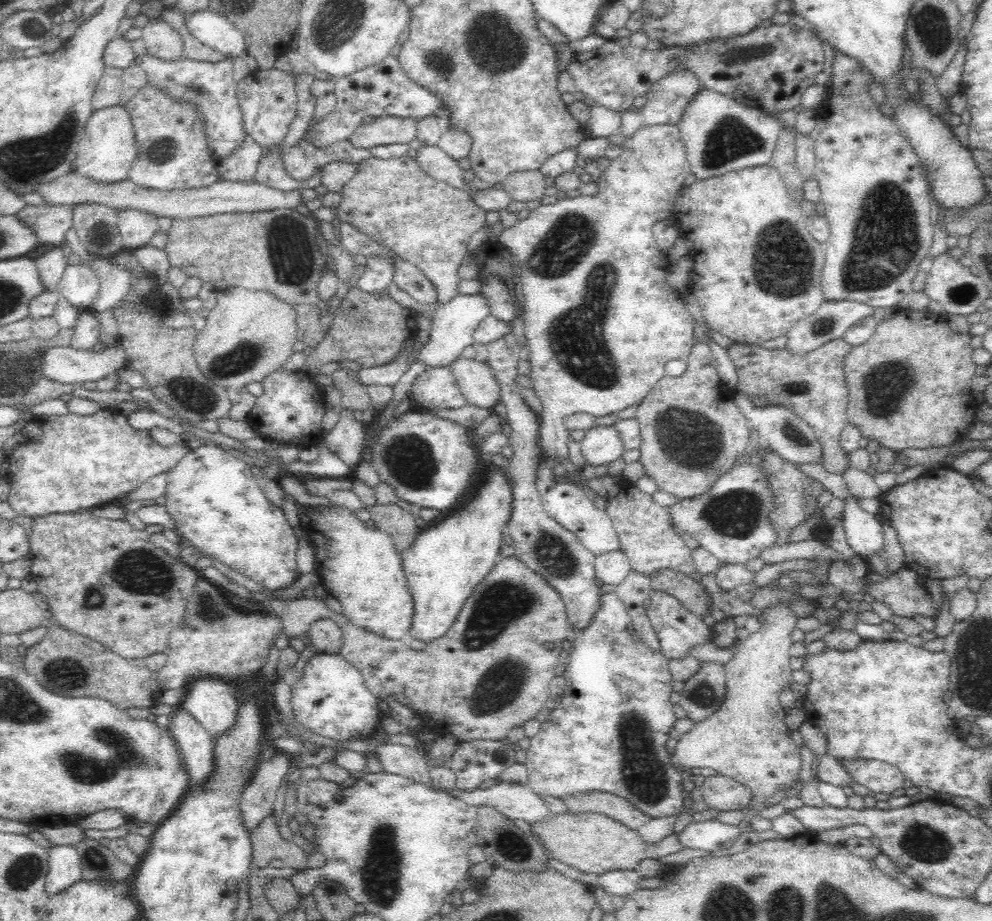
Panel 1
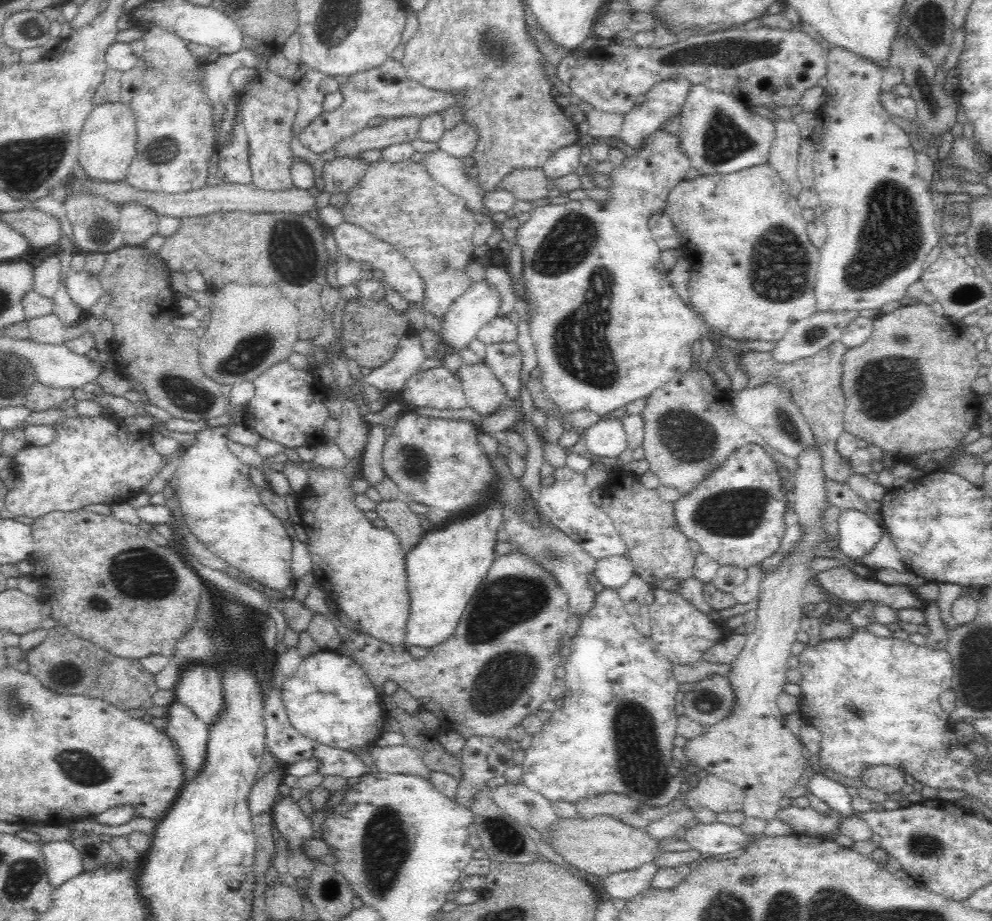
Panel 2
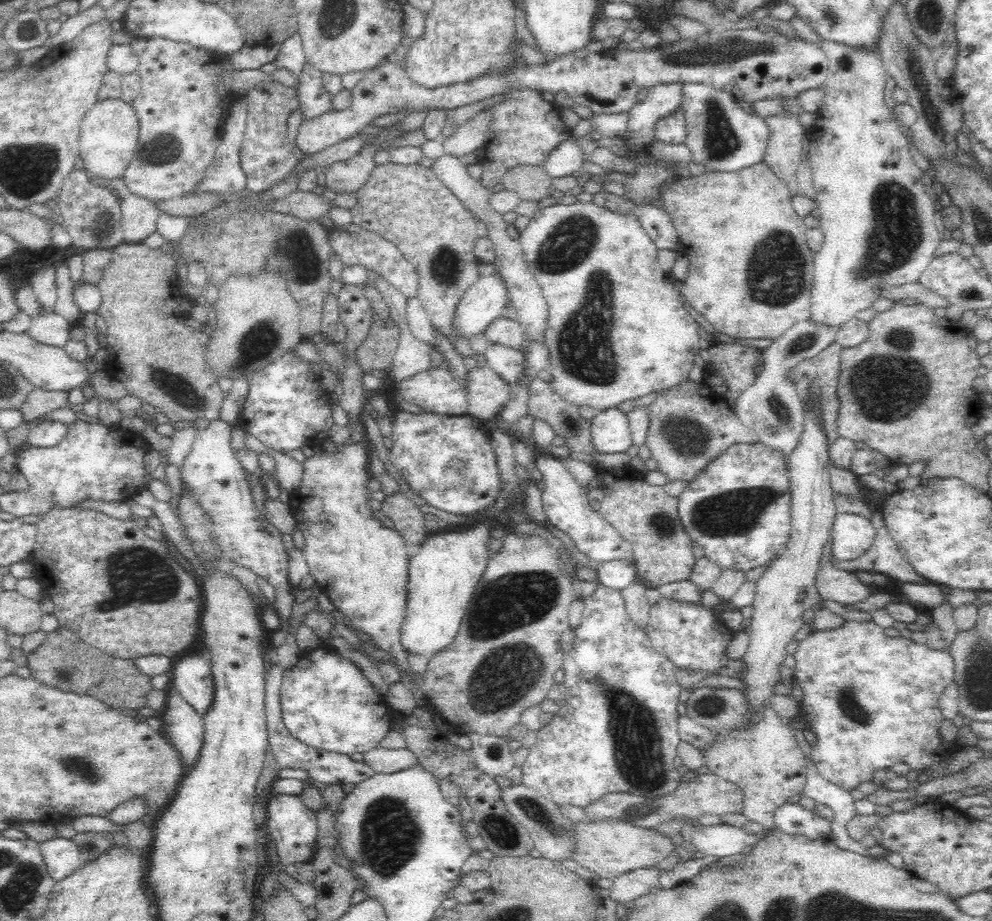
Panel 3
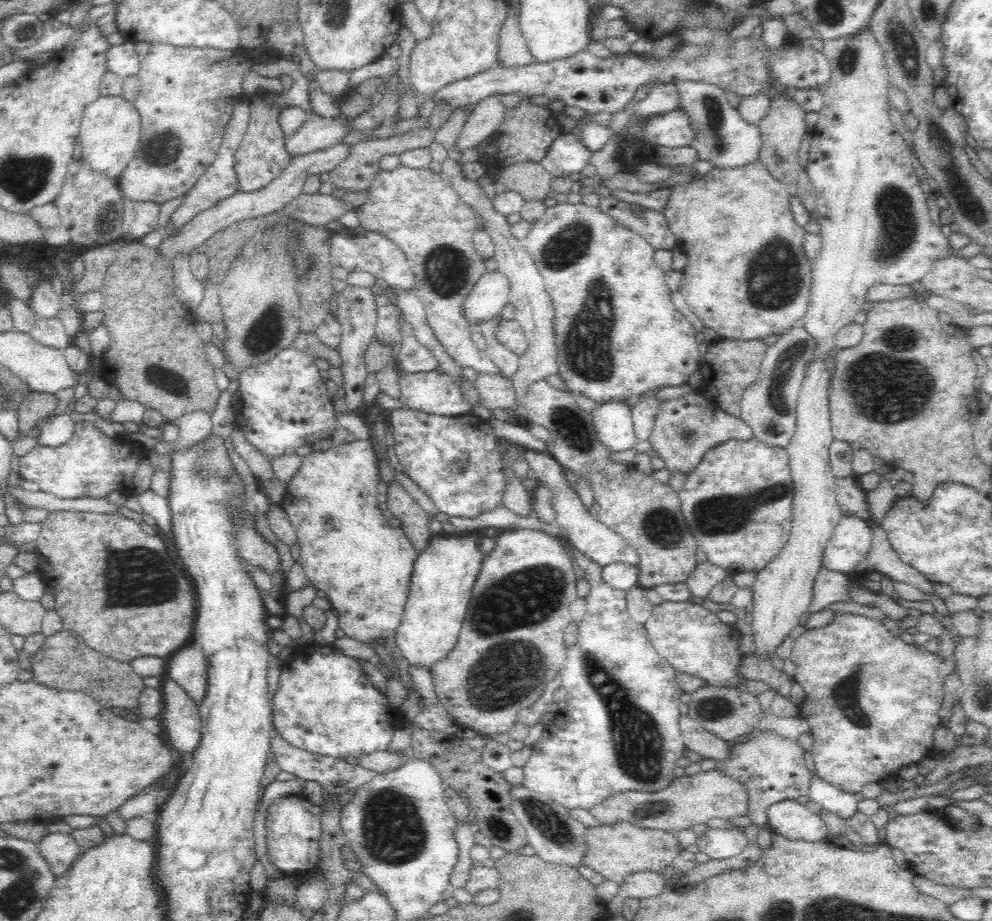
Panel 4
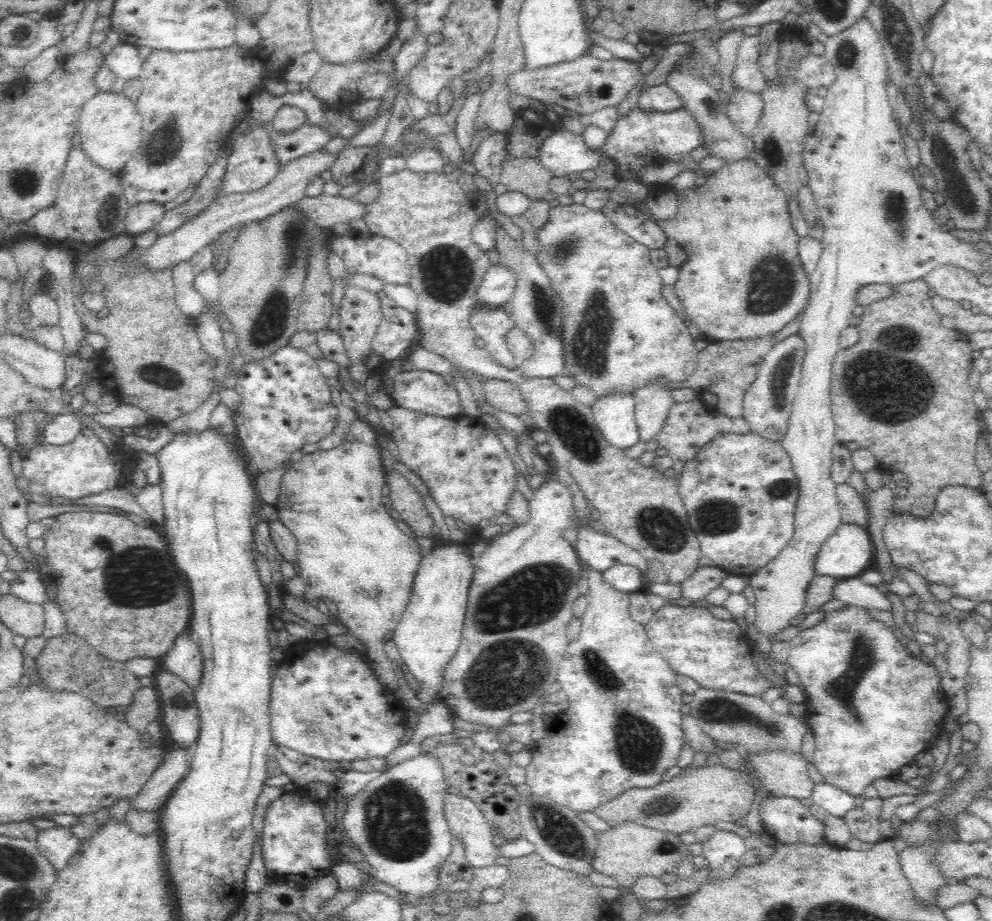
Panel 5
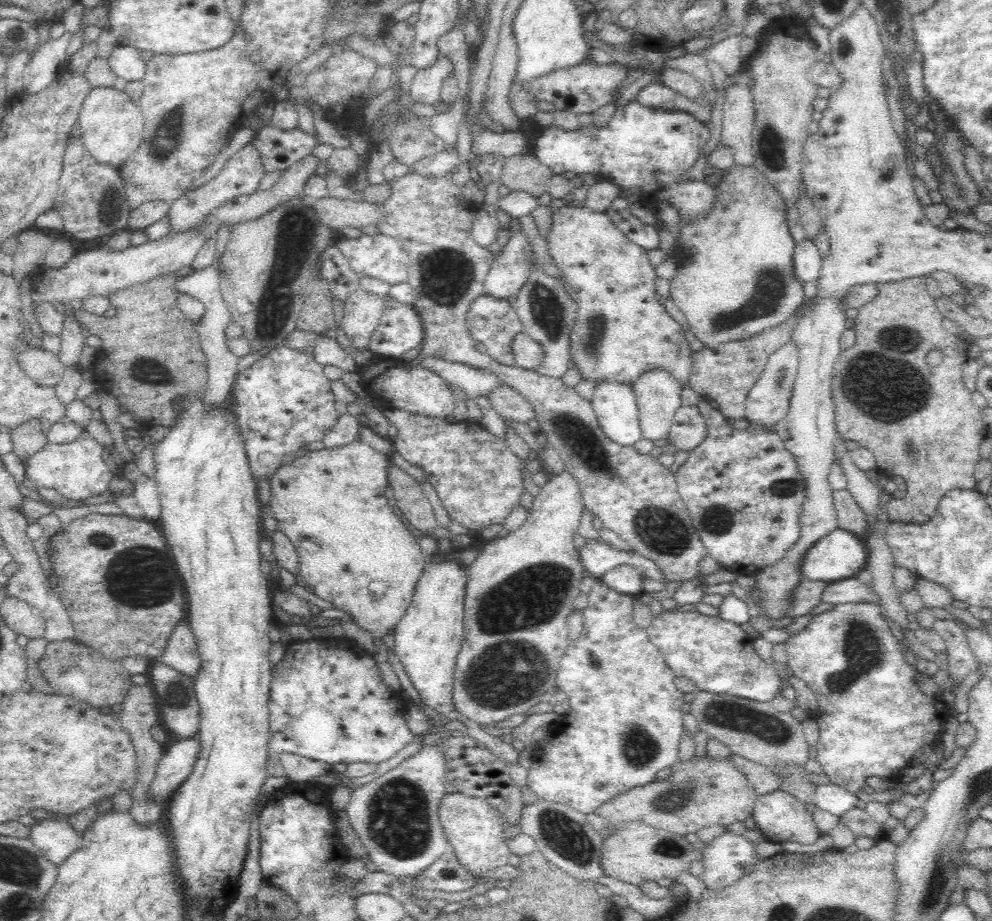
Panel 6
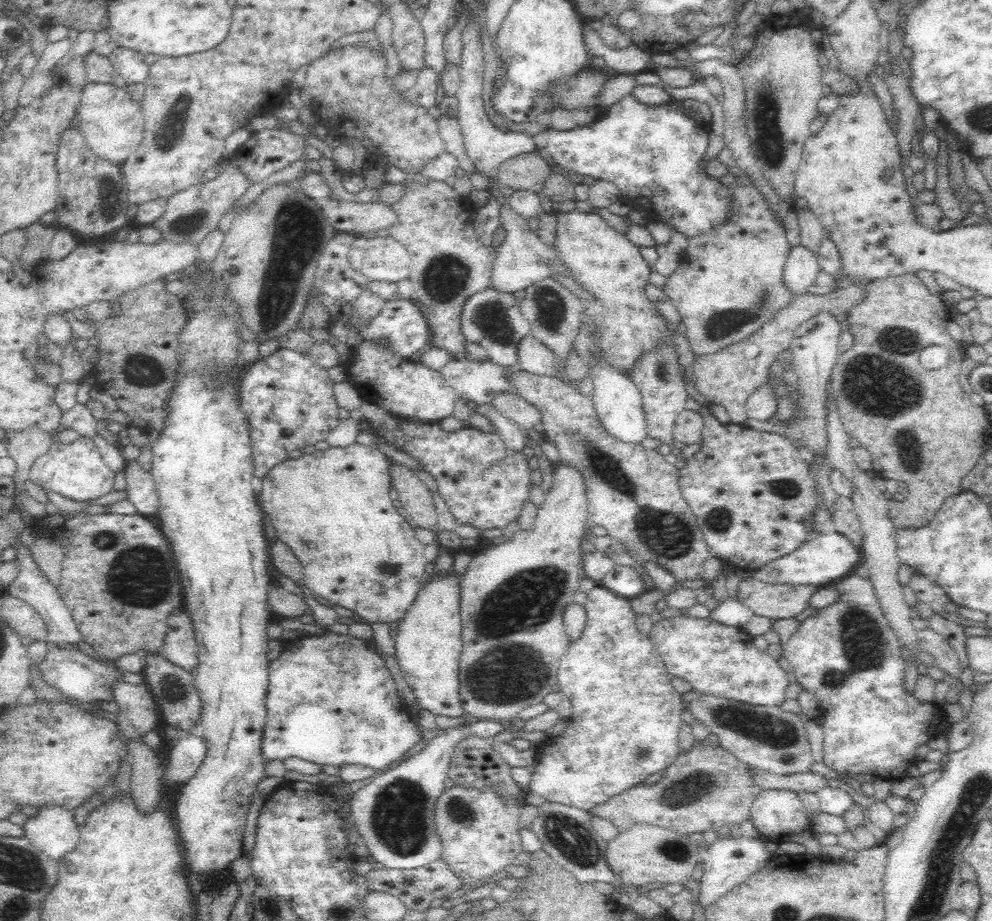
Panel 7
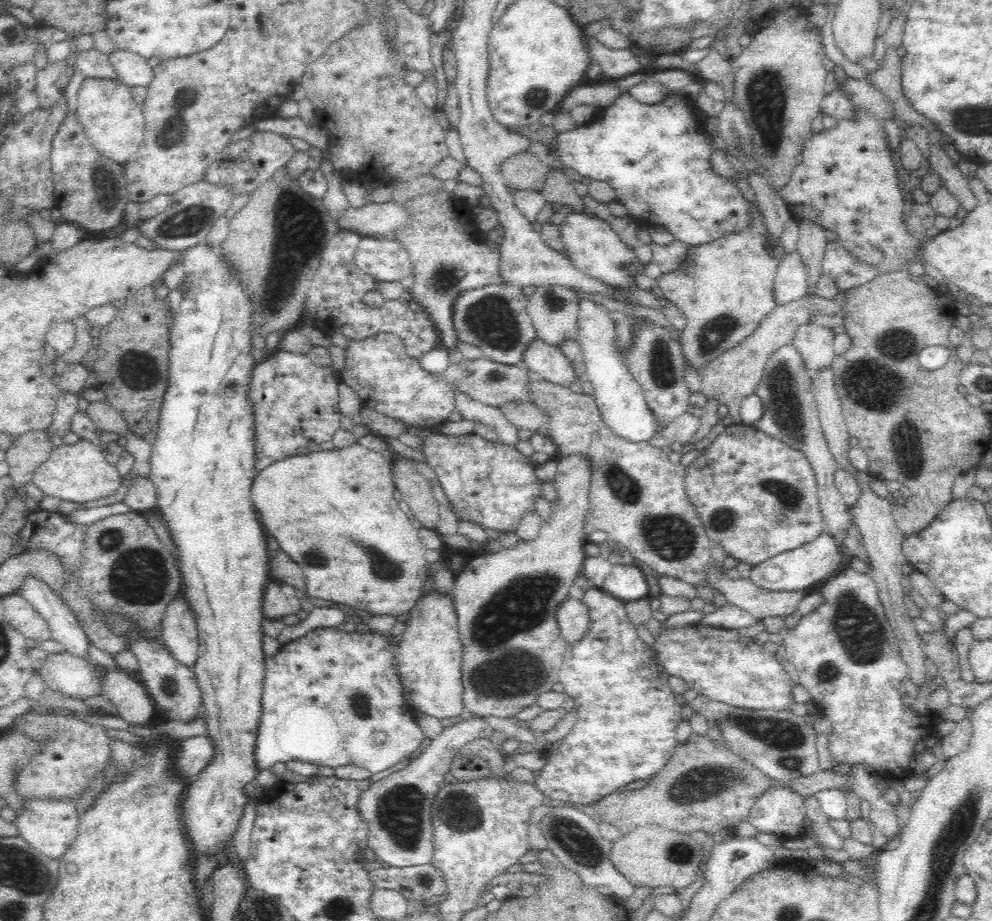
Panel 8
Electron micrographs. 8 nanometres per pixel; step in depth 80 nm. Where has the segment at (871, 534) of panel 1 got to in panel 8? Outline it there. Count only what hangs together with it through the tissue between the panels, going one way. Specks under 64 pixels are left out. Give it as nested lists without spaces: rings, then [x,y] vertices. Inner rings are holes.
[[[822,533],[812,542],[780,555],[772,556],[769,560],[754,565],[748,579],[762,590],[797,591],[808,588],[816,582],[828,580],[836,573],[839,573],[847,564],[847,558],[843,556],[836,539],[828,533]]]

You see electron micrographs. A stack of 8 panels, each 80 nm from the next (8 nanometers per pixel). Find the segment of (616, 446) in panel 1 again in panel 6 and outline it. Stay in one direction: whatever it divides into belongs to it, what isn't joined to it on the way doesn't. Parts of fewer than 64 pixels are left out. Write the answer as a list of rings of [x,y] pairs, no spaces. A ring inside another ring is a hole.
[[[596,380],[591,405],[602,431],[617,444],[631,447],[644,438],[631,384]]]

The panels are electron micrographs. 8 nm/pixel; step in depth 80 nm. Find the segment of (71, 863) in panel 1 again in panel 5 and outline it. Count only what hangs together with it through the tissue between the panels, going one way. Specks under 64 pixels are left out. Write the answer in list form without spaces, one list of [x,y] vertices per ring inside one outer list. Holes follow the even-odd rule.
[[[56,826],[40,829],[35,838],[40,854],[47,858],[58,871],[78,852],[81,840],[74,836],[70,827]]]

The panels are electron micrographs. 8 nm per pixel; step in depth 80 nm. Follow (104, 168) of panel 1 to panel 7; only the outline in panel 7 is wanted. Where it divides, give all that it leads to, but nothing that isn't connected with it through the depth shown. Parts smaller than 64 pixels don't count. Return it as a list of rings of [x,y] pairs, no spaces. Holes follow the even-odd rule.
[[[90,82],[83,87],[78,110],[78,124],[80,132],[84,132],[87,145],[98,156],[120,165],[142,142],[145,120],[138,104],[125,88],[118,88],[112,84]]]

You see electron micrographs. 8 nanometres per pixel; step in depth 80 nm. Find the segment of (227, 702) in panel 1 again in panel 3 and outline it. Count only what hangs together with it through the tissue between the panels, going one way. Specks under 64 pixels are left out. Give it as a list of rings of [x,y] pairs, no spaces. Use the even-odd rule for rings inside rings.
[[[202,652],[173,658],[171,686],[201,715],[213,702],[212,671]]]

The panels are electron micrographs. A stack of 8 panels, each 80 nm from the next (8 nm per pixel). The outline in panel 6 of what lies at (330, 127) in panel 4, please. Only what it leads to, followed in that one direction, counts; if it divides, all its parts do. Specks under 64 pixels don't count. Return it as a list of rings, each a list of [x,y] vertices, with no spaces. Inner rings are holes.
[[[265,126],[257,130],[250,143],[258,151],[264,174],[284,171],[295,162],[310,155],[319,139],[299,128],[282,130],[274,126]]]

